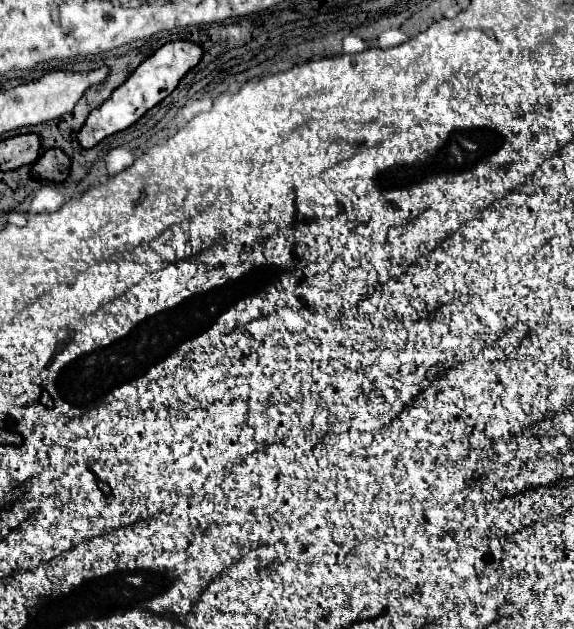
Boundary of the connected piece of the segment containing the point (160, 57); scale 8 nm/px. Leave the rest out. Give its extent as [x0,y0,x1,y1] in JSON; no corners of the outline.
[77,41,203,149]

